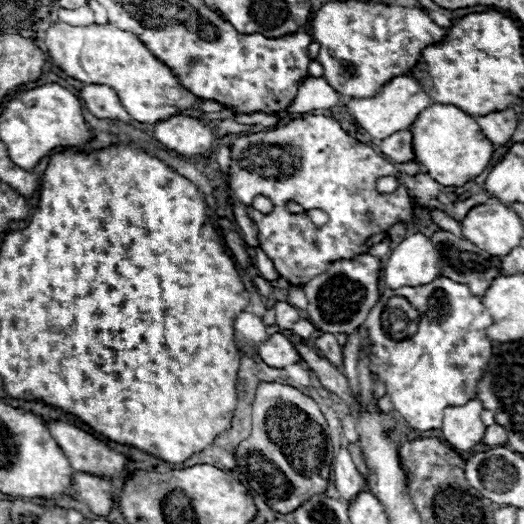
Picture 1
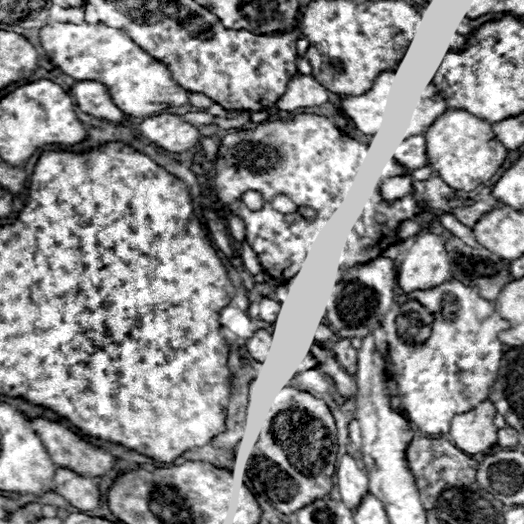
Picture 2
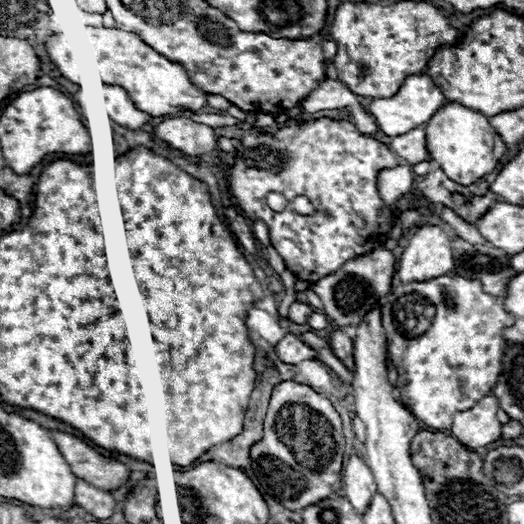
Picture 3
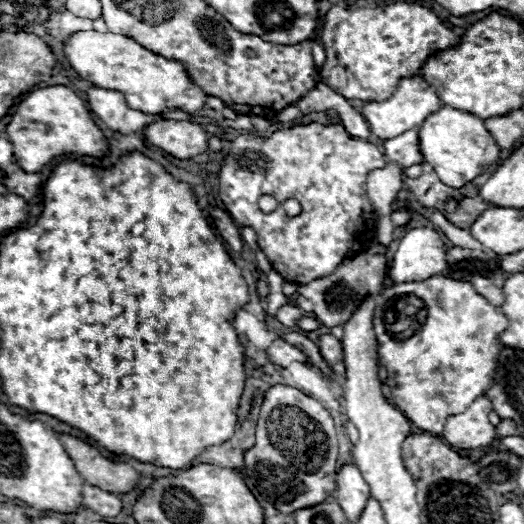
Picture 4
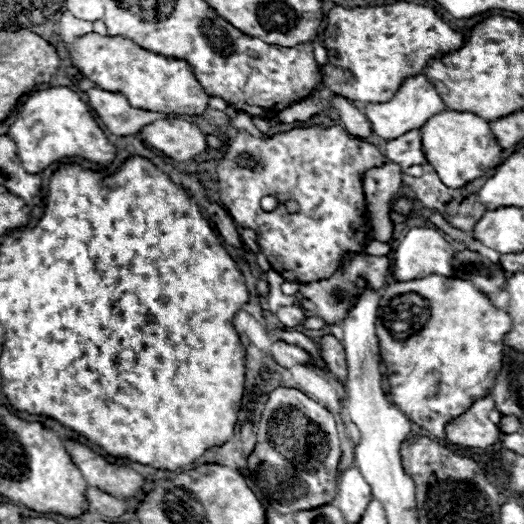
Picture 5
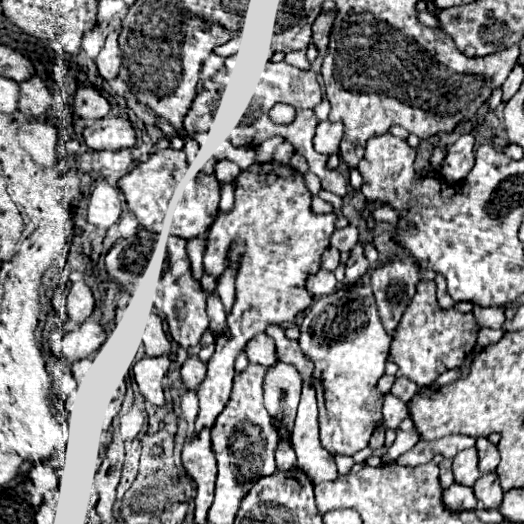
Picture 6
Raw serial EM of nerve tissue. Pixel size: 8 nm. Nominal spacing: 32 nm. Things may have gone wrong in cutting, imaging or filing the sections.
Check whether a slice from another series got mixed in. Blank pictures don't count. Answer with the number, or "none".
6

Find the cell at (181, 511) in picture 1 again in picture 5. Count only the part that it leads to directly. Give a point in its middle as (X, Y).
(205, 512)

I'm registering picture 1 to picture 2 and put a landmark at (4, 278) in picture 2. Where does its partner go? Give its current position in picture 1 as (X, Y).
(16, 282)

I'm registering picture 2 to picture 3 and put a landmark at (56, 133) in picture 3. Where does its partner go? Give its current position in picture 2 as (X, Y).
(53, 127)

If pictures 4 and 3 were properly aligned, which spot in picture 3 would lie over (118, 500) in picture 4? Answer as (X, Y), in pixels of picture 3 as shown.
(113, 501)

